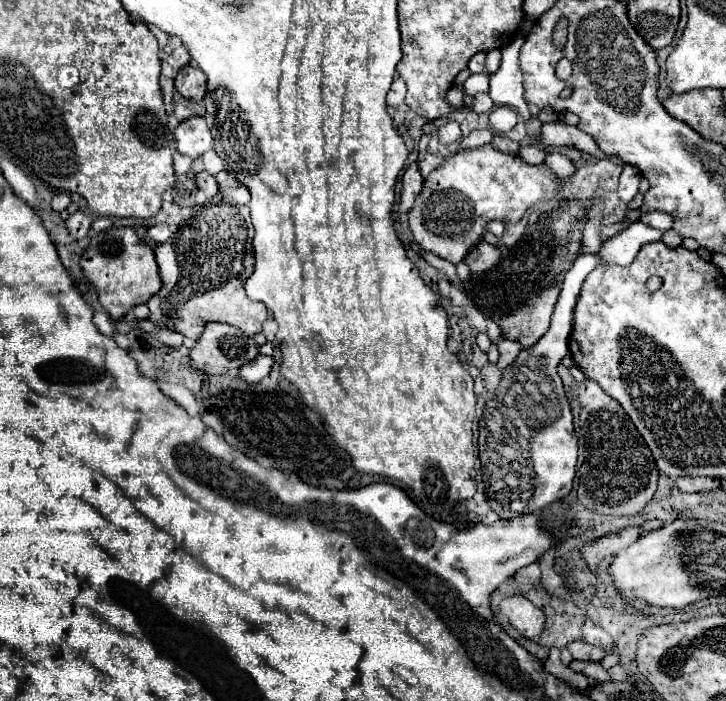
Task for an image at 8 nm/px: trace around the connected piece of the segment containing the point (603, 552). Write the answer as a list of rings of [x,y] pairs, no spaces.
[[[626,527],[618,533],[612,533],[612,535],[604,535],[604,537],[598,537],[598,539],[592,539],[588,543],[584,543],[578,551],[580,551],[580,557],[588,563],[590,569],[598,567],[598,563],[606,557],[612,557],[620,551],[624,551],[632,541],[636,541],[636,537],[642,533],[640,527]]]

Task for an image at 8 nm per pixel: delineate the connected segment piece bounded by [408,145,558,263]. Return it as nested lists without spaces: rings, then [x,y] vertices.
[[[490,145],[478,149],[464,149],[454,153],[450,159],[444,161],[444,165],[440,165],[426,177],[422,191],[414,201],[414,207],[408,211],[408,227],[414,239],[422,245],[422,249],[432,251],[446,261],[460,263],[464,259],[464,253],[468,253],[468,249],[482,239],[486,221],[498,219],[504,223],[516,223],[532,205],[550,199],[556,189],[558,177],[546,165],[522,163],[520,157],[500,153]]]

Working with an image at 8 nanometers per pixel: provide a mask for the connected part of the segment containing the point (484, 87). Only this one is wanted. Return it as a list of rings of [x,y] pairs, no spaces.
[[[470,75],[464,83],[464,91],[466,95],[488,91],[488,75]]]

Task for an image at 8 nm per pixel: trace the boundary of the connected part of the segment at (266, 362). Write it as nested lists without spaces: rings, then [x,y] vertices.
[[[258,355],[254,361],[248,361],[240,367],[238,371],[238,377],[248,381],[248,383],[258,383],[262,381],[268,373],[270,373],[270,367],[272,367],[274,359],[272,357],[264,357],[264,355]]]

